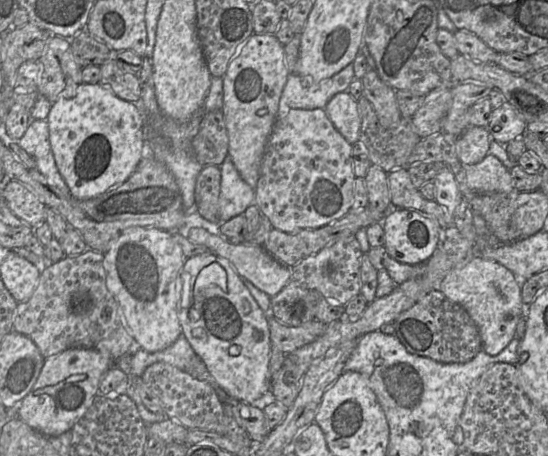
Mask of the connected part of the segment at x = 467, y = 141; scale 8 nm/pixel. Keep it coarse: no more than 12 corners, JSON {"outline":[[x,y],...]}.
{"outline":[[472,126],[457,138],[455,153],[464,166],[489,154],[490,133]]}

